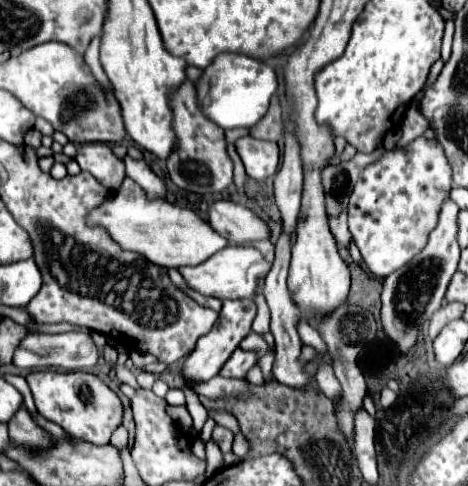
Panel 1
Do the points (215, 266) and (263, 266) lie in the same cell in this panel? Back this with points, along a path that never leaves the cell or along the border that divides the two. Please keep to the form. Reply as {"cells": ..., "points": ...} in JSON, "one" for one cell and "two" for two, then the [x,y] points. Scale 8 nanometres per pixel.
{"cells":"one","points":[[248,287],[259,267]]}

